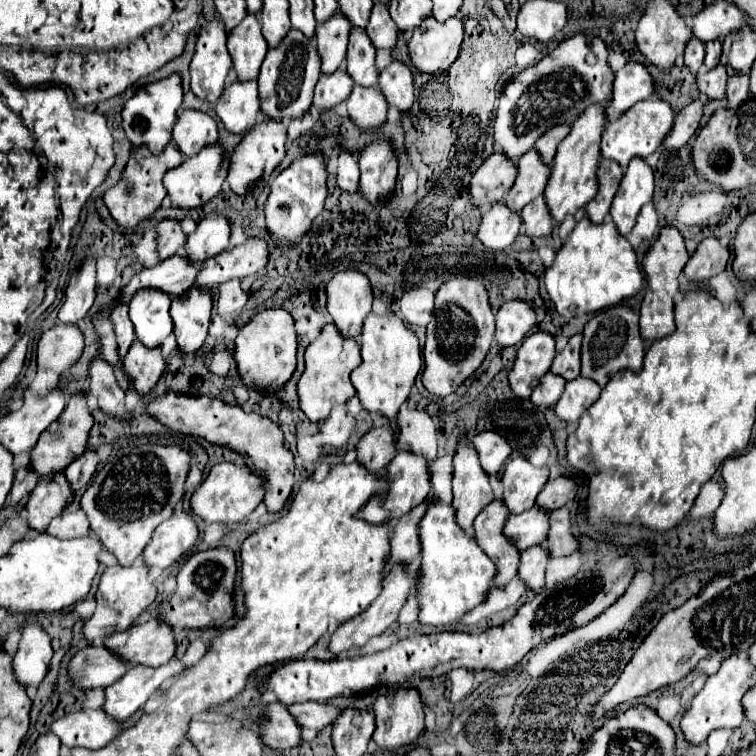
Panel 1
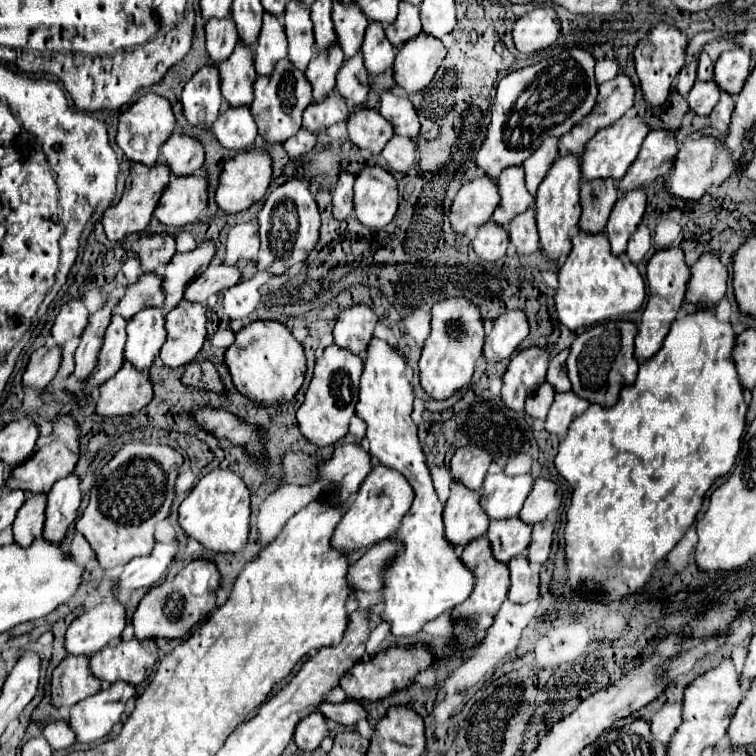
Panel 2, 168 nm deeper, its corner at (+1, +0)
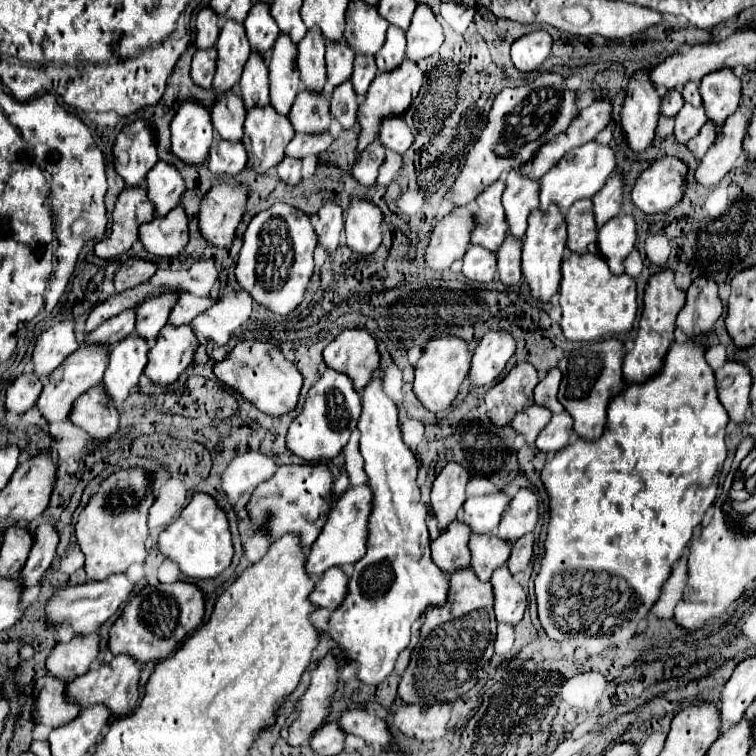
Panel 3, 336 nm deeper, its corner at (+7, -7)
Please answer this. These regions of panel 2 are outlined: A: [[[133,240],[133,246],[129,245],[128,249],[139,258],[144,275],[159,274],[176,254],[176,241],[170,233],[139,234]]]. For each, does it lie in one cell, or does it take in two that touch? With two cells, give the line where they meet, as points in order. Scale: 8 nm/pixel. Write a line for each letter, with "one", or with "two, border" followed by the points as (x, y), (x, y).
A: one

